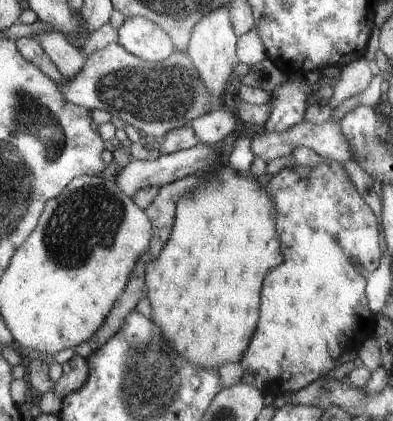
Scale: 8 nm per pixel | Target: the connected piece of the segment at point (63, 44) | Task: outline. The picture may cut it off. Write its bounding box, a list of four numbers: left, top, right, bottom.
[34,31,85,79]

